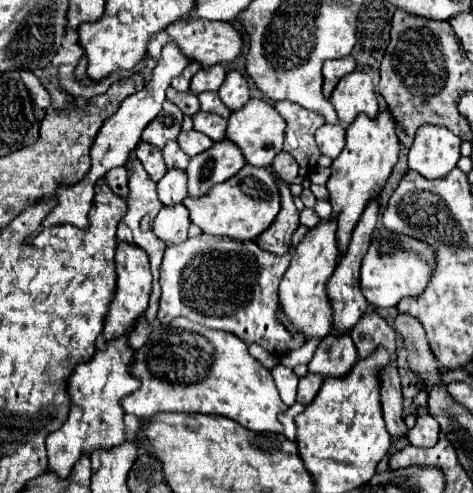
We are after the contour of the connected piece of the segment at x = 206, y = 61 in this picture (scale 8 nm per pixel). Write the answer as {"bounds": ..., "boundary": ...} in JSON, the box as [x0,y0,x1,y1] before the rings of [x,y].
{"bounds":[148,19,244,67],"boundary":[[[180,19],[172,25],[168,25],[164,31],[160,31],[158,35],[154,35],[148,43],[148,53],[152,57],[160,57],[160,49],[164,43],[168,41],[176,41],[182,49],[184,55],[188,55],[190,59],[200,61],[204,67],[216,65],[216,63],[232,63],[238,55],[242,55],[244,49],[244,41],[242,35],[226,21],[206,21],[206,19]]]}

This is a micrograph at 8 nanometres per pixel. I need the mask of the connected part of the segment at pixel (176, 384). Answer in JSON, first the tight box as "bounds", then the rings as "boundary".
{"bounds":[122,317,286,433],"boundary":[[[184,317],[174,319],[170,325],[160,325],[152,331],[146,345],[136,351],[136,359],[132,365],[132,375],[142,383],[138,391],[126,395],[122,399],[124,413],[136,415],[142,423],[148,423],[158,413],[212,413],[224,415],[228,419],[238,421],[242,427],[250,431],[272,431],[280,433],[282,425],[276,419],[280,411],[286,409],[282,403],[274,379],[268,369],[264,369],[250,353],[248,347],[232,333],[216,331],[202,327],[200,323],[192,323]]]}

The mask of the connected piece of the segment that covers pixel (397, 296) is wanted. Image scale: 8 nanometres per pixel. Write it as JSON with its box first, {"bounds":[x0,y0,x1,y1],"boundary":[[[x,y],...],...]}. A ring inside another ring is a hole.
{"bounds":[360,229,434,309],"boundary":[[[380,229],[374,235],[370,249],[362,259],[360,289],[370,305],[384,309],[396,307],[402,297],[420,295],[426,289],[432,269],[434,269],[434,251],[426,243],[406,235],[392,233],[388,229]]]}

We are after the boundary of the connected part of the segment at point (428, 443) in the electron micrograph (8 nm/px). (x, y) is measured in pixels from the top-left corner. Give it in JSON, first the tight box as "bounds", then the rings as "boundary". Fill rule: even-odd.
{"bounds":[408,415,440,447],"boundary":[[[424,415],[424,417],[418,417],[416,425],[408,431],[408,441],[416,447],[432,447],[436,445],[438,435],[440,435],[438,423],[430,415]]]}

